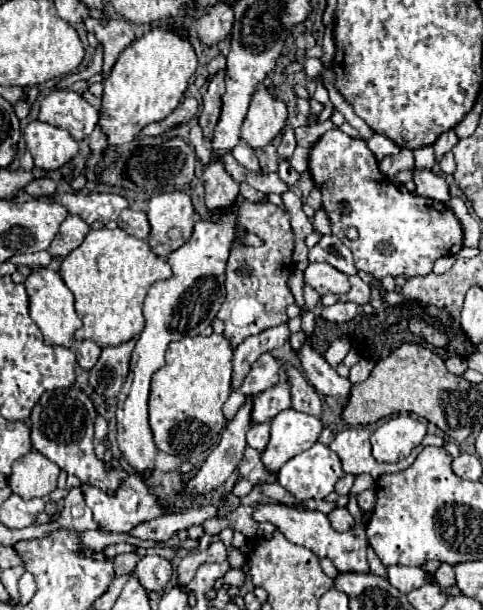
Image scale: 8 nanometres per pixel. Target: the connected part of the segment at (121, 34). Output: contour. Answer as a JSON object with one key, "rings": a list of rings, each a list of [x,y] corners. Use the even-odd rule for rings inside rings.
{"rings":[[[86,18],[84,22],[88,32],[94,32],[98,42],[104,48],[104,78],[108,76],[108,72],[112,70],[118,54],[134,40],[134,32],[130,28],[130,24],[126,20],[96,20],[96,18]]]}

